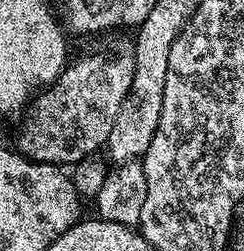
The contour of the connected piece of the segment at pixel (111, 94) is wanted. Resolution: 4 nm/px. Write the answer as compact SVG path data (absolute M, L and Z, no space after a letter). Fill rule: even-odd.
M122 41L67 64L57 81L33 98L25 114L26 122L18 129L17 152L31 161L59 167L70 167L73 161L82 161L97 149L99 152L108 135L112 135L112 123L120 115L124 95L132 87L133 74L134 51Z

